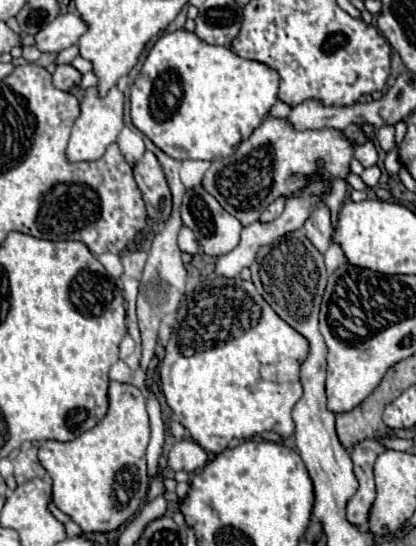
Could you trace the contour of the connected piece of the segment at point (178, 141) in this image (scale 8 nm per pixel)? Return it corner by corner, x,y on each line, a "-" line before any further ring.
173,31
159,37
149,51
141,77
131,87
131,119
133,125
143,131
161,151
173,159
217,159
229,157
247,139
253,129
269,115
277,101
279,75
265,63
243,59
227,47
209,45
191,31

